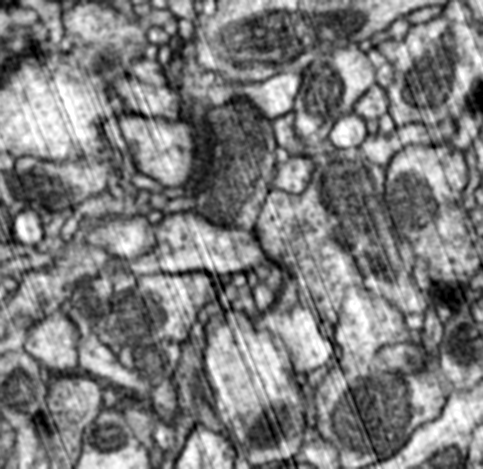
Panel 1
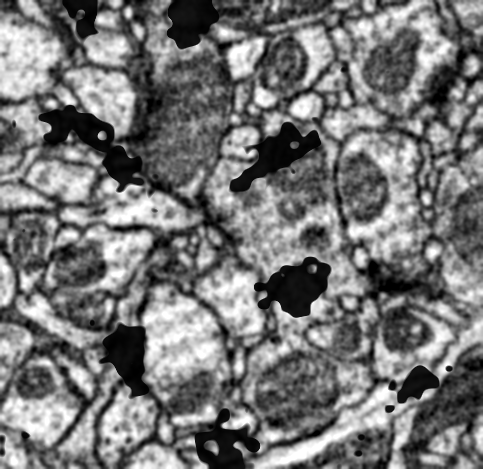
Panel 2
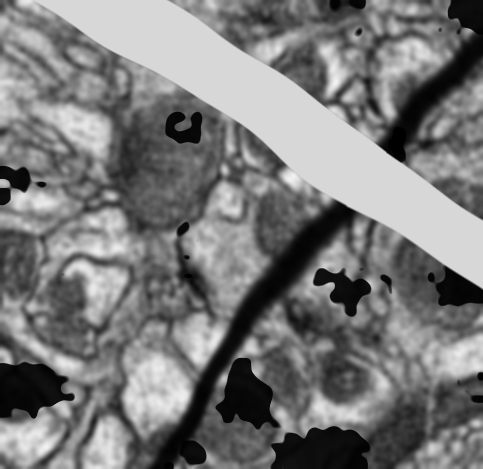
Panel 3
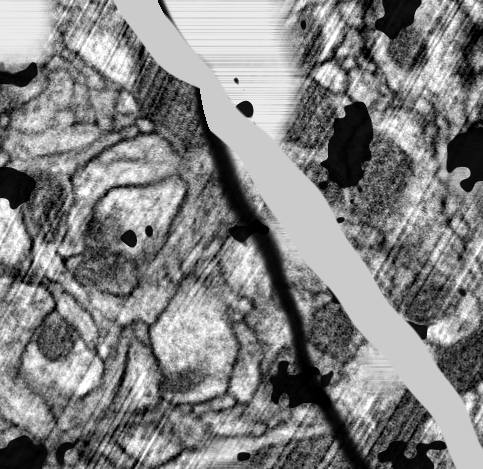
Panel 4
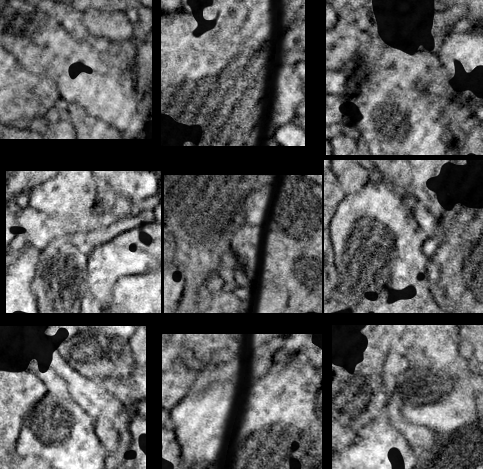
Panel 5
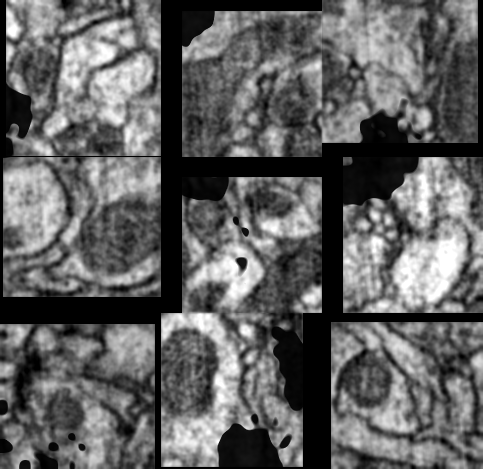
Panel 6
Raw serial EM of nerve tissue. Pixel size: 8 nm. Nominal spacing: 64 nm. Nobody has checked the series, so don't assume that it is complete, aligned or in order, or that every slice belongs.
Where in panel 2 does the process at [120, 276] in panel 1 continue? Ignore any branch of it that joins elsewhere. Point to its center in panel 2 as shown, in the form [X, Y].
[67, 236]

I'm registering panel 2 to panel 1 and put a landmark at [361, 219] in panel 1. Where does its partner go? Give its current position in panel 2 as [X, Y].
[309, 193]

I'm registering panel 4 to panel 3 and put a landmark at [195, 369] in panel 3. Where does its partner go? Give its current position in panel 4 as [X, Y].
[235, 293]

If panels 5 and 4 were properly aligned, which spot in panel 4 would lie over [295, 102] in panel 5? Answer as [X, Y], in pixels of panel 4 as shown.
[333, 42]

